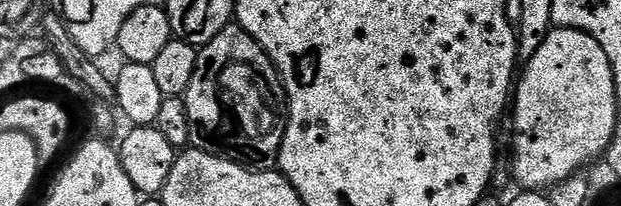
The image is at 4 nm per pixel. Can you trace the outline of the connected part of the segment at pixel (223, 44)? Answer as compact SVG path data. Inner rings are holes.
M230 24L206 46L200 47L195 76L191 76L191 88L187 88L184 99L191 120L189 146L192 149L218 154L220 158L240 162L250 170L271 170L277 166L277 153L281 151L287 121L285 87L281 85L281 75L273 62L265 55L265 49L247 31Z

